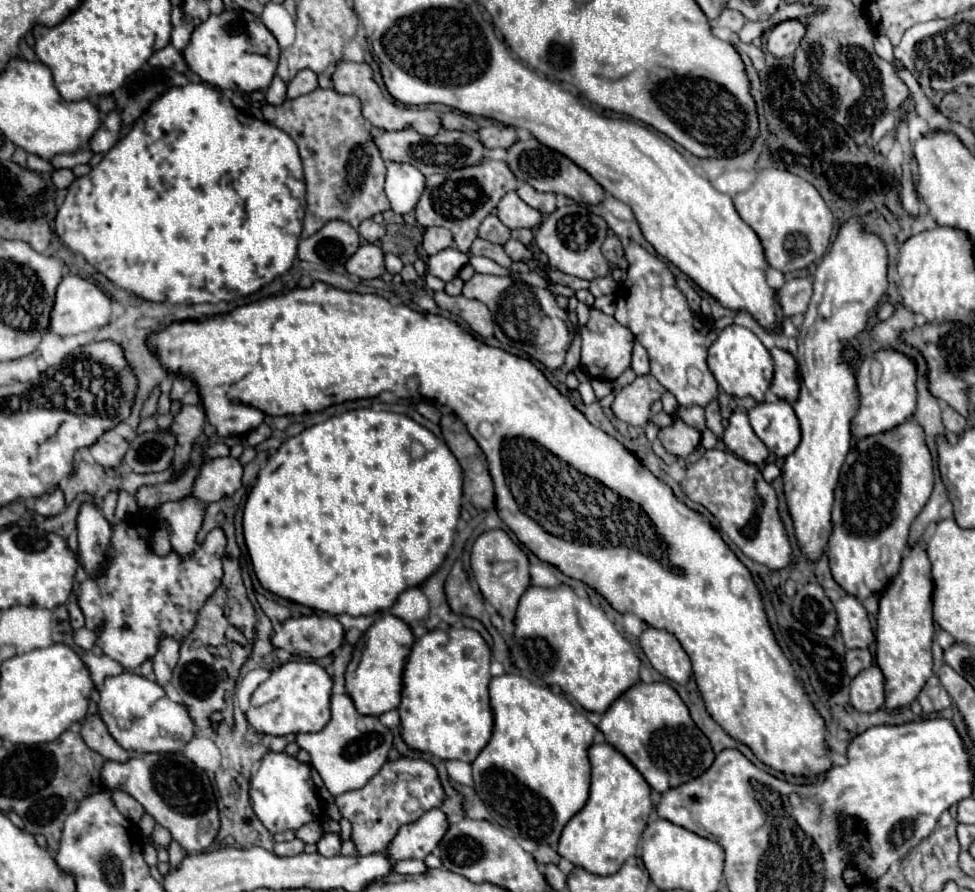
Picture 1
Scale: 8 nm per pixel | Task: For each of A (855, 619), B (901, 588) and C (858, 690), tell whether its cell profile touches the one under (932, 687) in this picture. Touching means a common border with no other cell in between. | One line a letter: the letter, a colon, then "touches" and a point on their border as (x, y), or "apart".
A: apart
B: touches (924, 685)
C: apart

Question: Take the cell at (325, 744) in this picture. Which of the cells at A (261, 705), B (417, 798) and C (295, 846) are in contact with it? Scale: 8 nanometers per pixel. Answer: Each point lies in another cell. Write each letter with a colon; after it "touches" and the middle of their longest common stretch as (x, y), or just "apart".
A: touches (324, 726)
B: touches (363, 785)
C: apart

